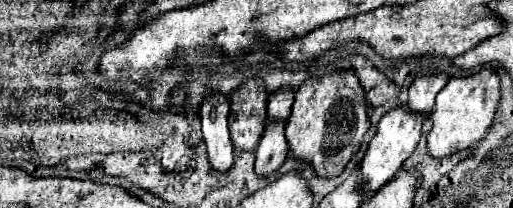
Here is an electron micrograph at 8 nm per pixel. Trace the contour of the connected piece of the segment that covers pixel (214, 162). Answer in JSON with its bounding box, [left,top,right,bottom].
[201,93,233,173]

